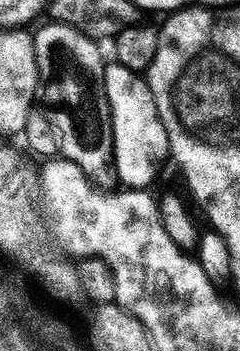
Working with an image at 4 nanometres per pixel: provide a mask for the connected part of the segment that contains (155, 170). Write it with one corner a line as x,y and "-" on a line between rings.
115,62
104,65
106,98
112,115
112,163
114,176
128,190
144,190
160,172
164,159
169,159
168,131
158,114
154,94
147,79
141,73
131,72
126,66

